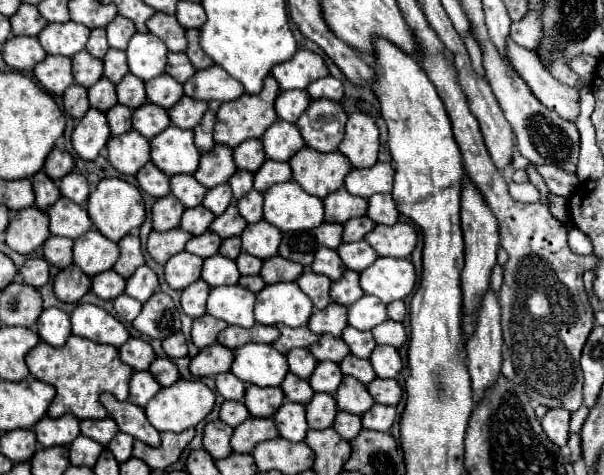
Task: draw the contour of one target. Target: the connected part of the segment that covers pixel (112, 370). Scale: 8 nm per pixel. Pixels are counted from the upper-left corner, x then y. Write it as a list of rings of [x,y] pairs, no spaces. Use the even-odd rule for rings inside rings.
[[[70,336],[68,342],[60,348],[40,342],[36,348],[28,352],[26,364],[34,378],[56,386],[56,398],[48,408],[48,416],[52,418],[60,418],[62,414],[74,414],[80,420],[104,418],[108,412],[98,400],[102,392],[112,392],[118,400],[128,400],[130,396],[128,382],[134,370],[128,364],[124,364],[120,360],[118,350],[108,344],[96,344],[80,336]]]

